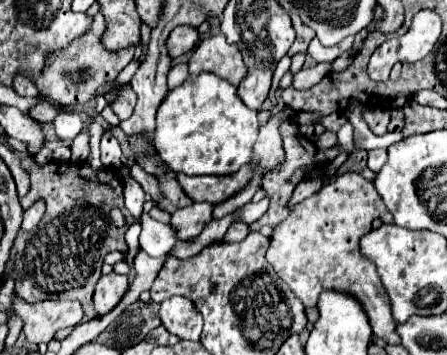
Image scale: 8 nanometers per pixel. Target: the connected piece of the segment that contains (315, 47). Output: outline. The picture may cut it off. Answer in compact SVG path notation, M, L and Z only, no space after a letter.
M352 36L344 38L342 42L338 42L336 46L330 46L330 48L322 46L322 44L318 42L318 38L314 38L314 40L310 42L308 54L310 54L310 56L316 60L316 62L332 62L332 60L336 60L336 58L338 58L342 52L350 50L350 46L352 46Z

